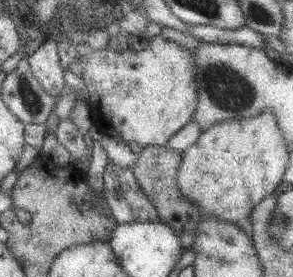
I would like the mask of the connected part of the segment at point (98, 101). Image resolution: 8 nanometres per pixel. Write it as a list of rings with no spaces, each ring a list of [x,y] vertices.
[[[161,34],[149,37],[137,52],[127,49],[117,53],[106,46],[101,50],[81,49],[67,70],[83,79],[87,91],[85,103],[93,119],[92,132],[125,141],[135,155],[145,146],[165,146],[167,140],[191,120],[197,106],[193,50],[175,44],[174,40],[163,40]]]

